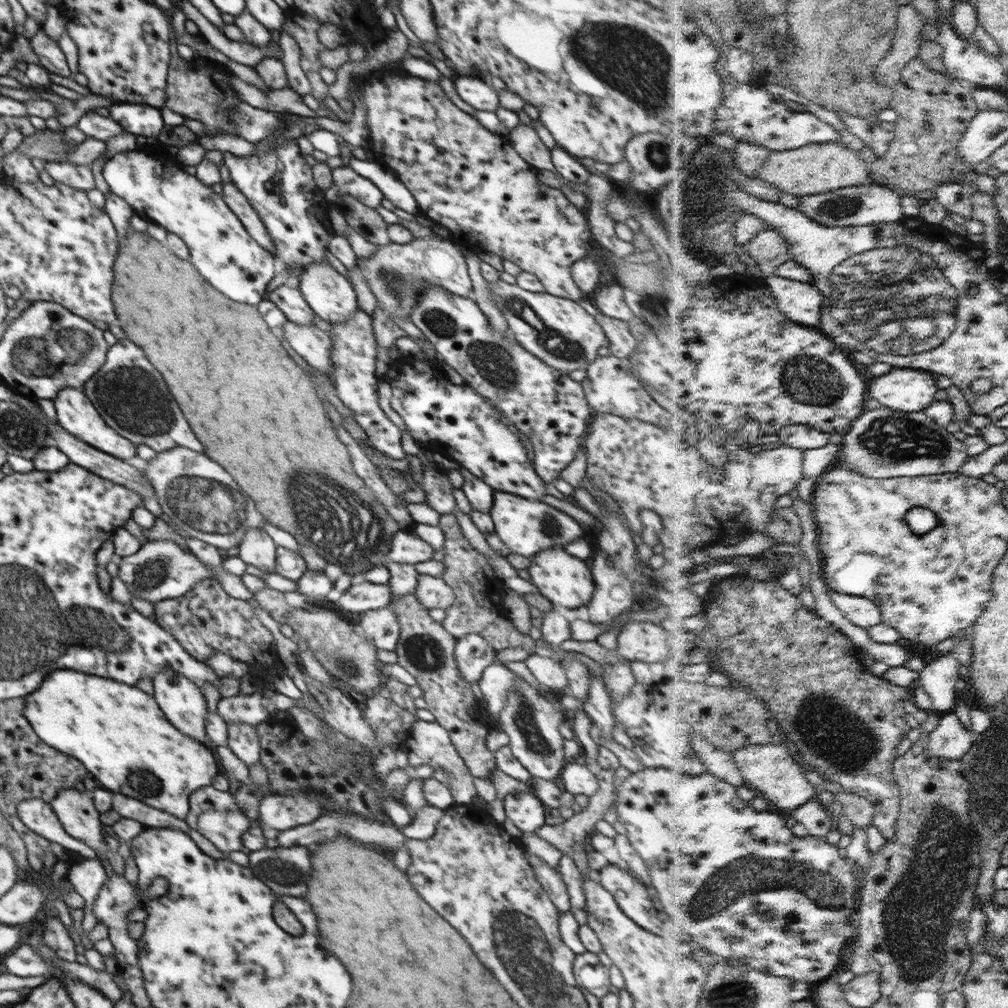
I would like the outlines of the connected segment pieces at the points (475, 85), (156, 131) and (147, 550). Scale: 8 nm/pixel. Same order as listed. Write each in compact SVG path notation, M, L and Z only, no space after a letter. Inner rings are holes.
M457 76L454 81L457 95L476 111L496 112L499 96L484 79L474 76Z
M117 102L109 110L110 118L134 136L158 137L165 126L161 109L144 103Z
M168 538L147 541L134 554L117 559L118 576L130 595L150 603L171 601L185 596L198 581L215 578L210 569L190 552L184 552L177 542Z

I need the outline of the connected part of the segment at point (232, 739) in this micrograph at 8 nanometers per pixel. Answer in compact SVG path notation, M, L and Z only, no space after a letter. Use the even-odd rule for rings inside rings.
M228 723L228 743L231 751L243 760L247 767L260 761L261 746L256 729L246 723Z

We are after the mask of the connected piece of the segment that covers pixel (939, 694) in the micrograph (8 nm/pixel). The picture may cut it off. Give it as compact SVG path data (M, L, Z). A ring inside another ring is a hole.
M949 653L927 665L921 672L918 686L924 688L932 698L933 711L944 714L954 711L959 701L956 684L962 678L960 675L962 666L956 656Z

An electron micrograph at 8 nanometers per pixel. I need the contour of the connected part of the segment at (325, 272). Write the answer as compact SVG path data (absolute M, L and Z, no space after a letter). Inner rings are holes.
M314 263L298 274L299 289L317 316L332 322L346 322L359 309L357 294L351 282L328 263Z

